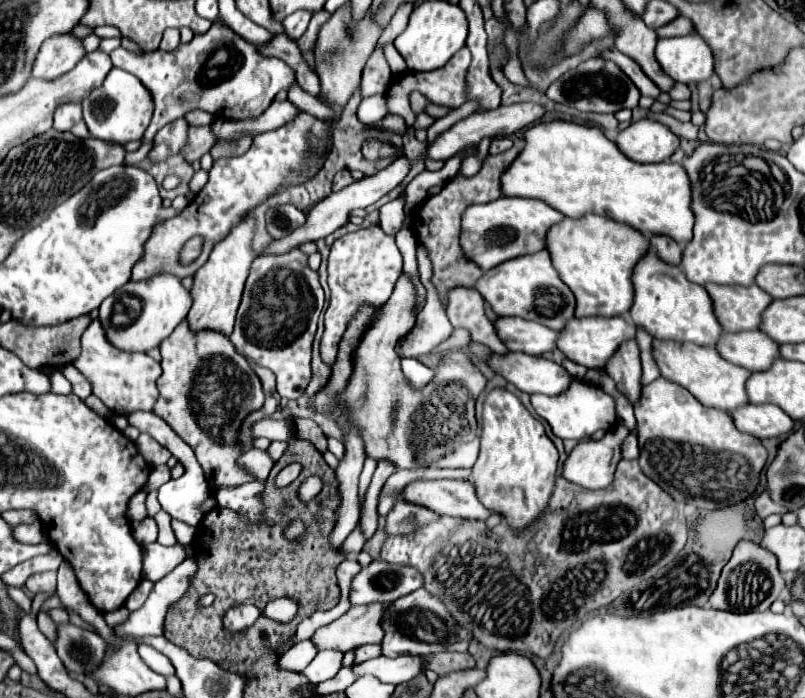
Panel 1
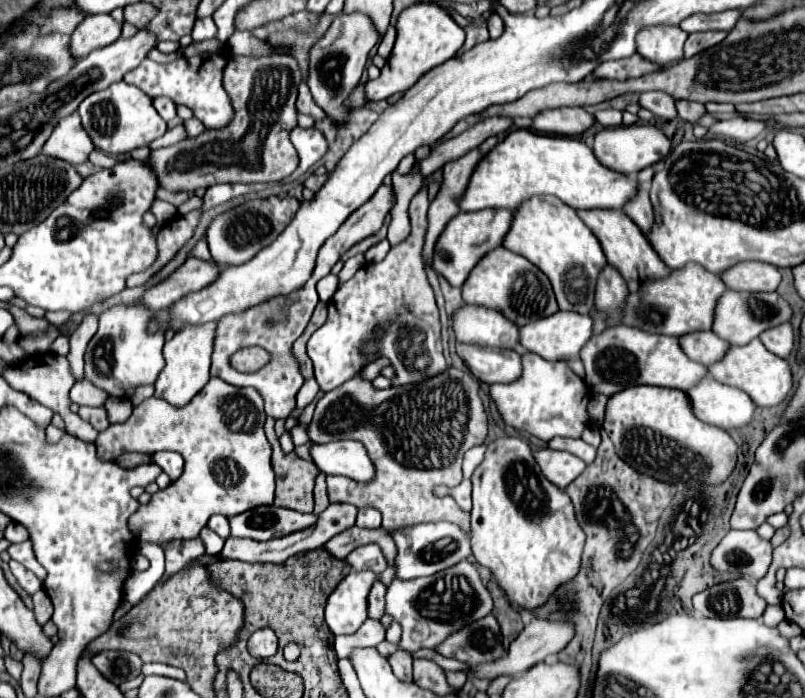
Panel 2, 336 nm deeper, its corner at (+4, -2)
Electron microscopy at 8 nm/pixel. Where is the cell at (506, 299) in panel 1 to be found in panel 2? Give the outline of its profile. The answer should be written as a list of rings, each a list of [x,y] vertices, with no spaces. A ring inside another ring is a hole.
[[[498,246],[498,250],[490,250],[490,254],[486,254],[486,258],[474,266],[470,278],[462,286],[462,298],[466,304],[486,306],[502,312],[516,326],[524,326],[558,312],[558,304],[546,274],[524,256],[514,254],[502,246]]]

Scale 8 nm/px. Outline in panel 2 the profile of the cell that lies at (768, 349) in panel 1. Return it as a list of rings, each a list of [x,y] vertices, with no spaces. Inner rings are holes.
[[[706,330],[706,332],[694,332],[694,334],[684,334],[680,340],[680,346],[682,346],[682,352],[698,362],[698,364],[704,364],[704,366],[710,366],[714,362],[718,362],[726,350],[730,348],[728,342],[724,342],[722,338],[718,338],[712,330]]]

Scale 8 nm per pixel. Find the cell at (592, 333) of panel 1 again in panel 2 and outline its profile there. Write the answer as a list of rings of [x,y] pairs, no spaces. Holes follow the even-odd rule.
[[[562,312],[552,314],[550,318],[542,318],[538,322],[530,322],[520,328],[520,344],[544,360],[572,360],[578,358],[578,352],[592,336],[592,318],[582,316],[578,312]]]

